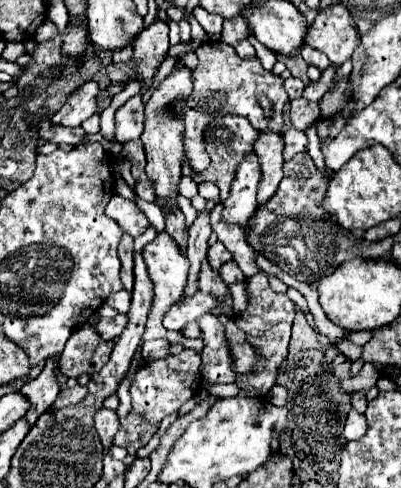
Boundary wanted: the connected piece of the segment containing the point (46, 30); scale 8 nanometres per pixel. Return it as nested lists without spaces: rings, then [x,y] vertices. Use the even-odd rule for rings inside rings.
[[[45,20],[39,28],[37,28],[37,32],[35,32],[35,40],[37,42],[45,42],[45,40],[51,40],[53,36],[57,34],[57,26],[51,22],[51,20]]]

